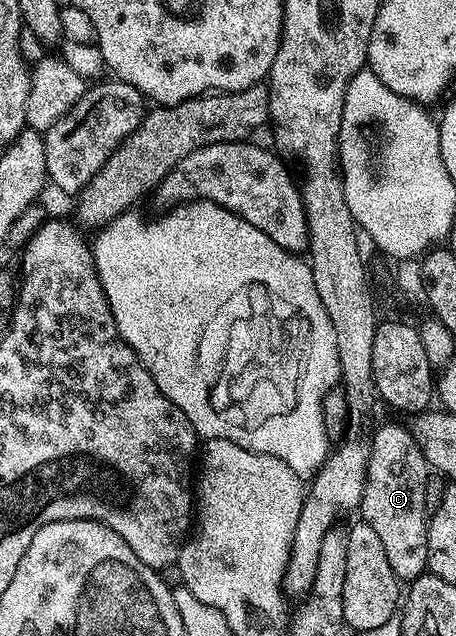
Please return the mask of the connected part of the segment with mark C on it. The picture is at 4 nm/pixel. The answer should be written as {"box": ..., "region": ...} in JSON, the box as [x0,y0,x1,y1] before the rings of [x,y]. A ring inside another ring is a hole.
{"box":[357,423,429,581],"region":[[[387,423],[375,431],[375,436],[369,439],[371,456],[367,458],[367,480],[363,496],[357,508],[362,522],[377,533],[385,553],[389,556],[389,565],[393,573],[401,581],[410,581],[427,571],[427,525],[429,522],[429,508],[425,501],[425,481],[429,468],[421,449],[410,430],[399,423]]]}

